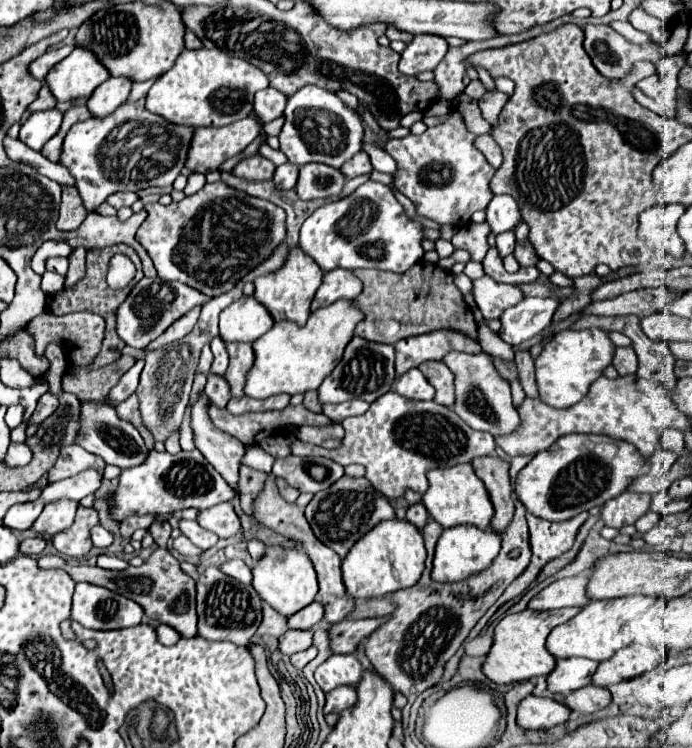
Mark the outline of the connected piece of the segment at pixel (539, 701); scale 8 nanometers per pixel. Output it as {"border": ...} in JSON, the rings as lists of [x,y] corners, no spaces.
{"border":[[[528,695],[518,705],[518,725],[522,729],[534,729],[534,731],[546,731],[554,725],[566,723],[570,717],[570,709],[554,699],[544,699],[536,695]]]}

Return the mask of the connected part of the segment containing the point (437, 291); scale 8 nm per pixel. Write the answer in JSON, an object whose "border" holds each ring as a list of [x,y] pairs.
{"border":[[[418,261],[414,267],[410,267],[410,271],[402,275],[378,269],[356,269],[354,275],[364,285],[362,293],[354,299],[354,307],[364,313],[362,323],[356,327],[356,335],[376,343],[396,343],[398,339],[434,329],[456,329],[476,337],[472,311],[464,303],[460,289],[454,285],[454,275],[446,273],[436,263]]]}

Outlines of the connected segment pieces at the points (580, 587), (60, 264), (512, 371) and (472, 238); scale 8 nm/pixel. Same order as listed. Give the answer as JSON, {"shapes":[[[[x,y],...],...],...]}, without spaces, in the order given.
{"shapes":[[[[588,575],[566,577],[550,583],[544,587],[536,597],[530,599],[528,607],[534,611],[548,611],[548,609],[562,609],[562,607],[584,607],[590,603],[586,595]]],[[[66,257],[48,259],[46,269],[48,269],[48,271],[56,271],[56,273],[60,273],[60,275],[66,275],[66,271],[68,271],[68,259],[66,259]]],[[[490,355],[490,359],[492,359],[492,363],[494,363],[496,371],[500,373],[500,377],[502,377],[504,381],[512,383],[512,381],[516,381],[516,379],[518,379],[518,369],[514,367],[514,361],[504,361],[504,359],[494,357],[494,355]]],[[[486,221],[482,224],[471,222],[468,227],[456,231],[456,235],[452,237],[452,245],[466,249],[472,261],[482,261],[489,249],[488,233],[490,233],[490,226]]]]}

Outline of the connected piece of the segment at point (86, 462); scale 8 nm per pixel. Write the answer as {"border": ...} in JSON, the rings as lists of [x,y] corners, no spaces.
{"border":[[[72,443],[60,451],[58,461],[48,472],[48,483],[66,479],[89,468],[96,469],[103,475],[105,467],[106,463],[102,463],[98,455],[90,455],[86,449]]]}

